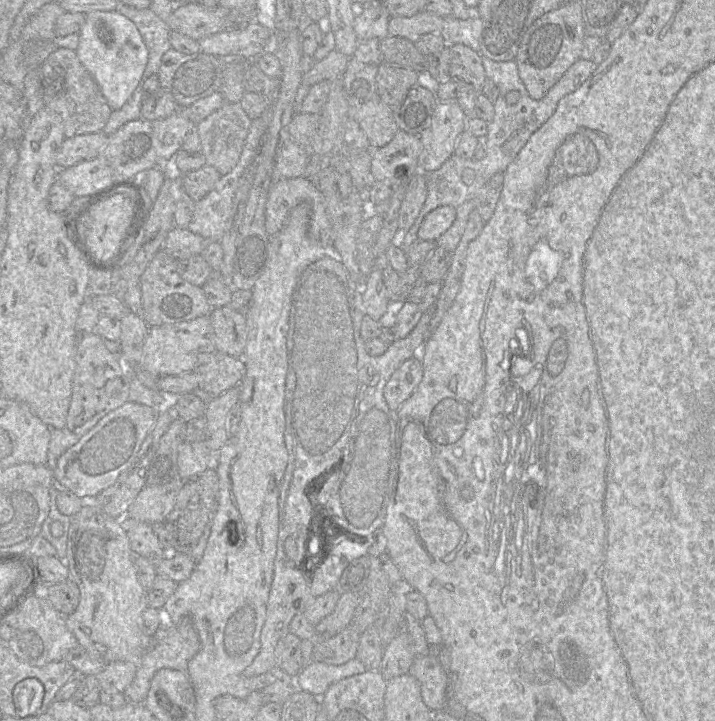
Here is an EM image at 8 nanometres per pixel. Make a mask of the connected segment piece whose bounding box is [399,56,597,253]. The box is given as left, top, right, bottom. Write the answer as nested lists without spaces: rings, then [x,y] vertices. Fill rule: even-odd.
[[[482,56],[482,65],[486,77],[492,80],[499,89],[499,95],[494,102],[494,117],[488,123],[488,132],[485,138],[480,139],[483,140],[485,144],[485,156],[481,160],[474,160],[452,155],[439,169],[430,173],[424,173],[426,175],[427,186],[426,201],[413,226],[405,232],[399,240],[399,247],[405,253],[420,241],[418,238],[418,230],[427,214],[440,206],[457,208],[470,200],[476,199],[490,178],[497,173],[504,173],[508,165],[526,145],[531,135],[554,114],[559,100],[577,90],[597,67],[592,60],[580,58],[568,68],[543,98],[534,100],[530,97],[519,76],[515,60],[493,61]],[[511,91],[519,92],[519,99],[514,104],[508,104],[506,102],[506,95]]]

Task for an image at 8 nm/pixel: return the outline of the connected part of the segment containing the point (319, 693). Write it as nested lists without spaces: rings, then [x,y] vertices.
[[[357,658],[342,665],[330,665],[317,661],[310,662],[303,667],[295,678],[296,688],[321,698],[328,688],[347,677],[362,674],[368,669]]]

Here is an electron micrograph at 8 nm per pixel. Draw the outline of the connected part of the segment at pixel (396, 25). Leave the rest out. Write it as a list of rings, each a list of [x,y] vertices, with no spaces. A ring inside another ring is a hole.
[[[423,10],[411,17],[390,18],[388,36],[401,37],[415,43],[426,34],[441,34],[443,26],[443,17]]]

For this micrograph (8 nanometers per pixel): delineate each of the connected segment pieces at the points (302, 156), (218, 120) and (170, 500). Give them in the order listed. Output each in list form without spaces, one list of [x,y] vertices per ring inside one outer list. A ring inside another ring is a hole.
[[[282,131],[276,149],[272,181],[306,177],[309,156],[303,147],[293,141],[287,131]]]
[[[225,102],[220,108],[197,123],[195,130],[201,141],[201,153],[206,164],[213,166],[221,175],[229,173],[238,163],[249,132],[251,119],[239,103]]]
[[[181,479],[166,485],[146,485],[129,507],[126,517],[149,524],[164,523],[175,509],[176,496],[183,482]]]

